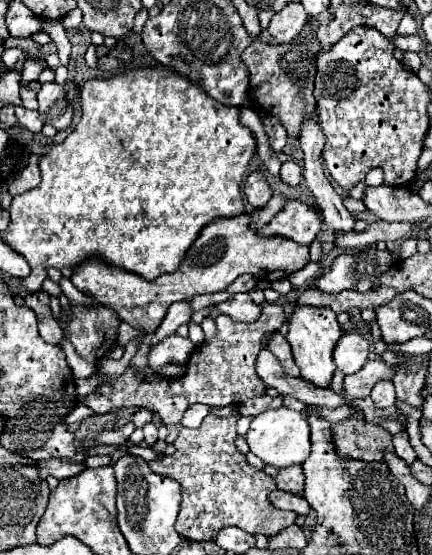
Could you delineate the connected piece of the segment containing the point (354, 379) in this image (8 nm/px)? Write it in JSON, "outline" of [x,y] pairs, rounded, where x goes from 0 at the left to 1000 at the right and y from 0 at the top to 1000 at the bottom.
{"outline":[[[884,649],[847,652],[829,670],[801,677],[796,710],[815,717],[847,717],[856,714],[856,703],[875,685],[894,685],[907,677],[912,677],[912,663],[894,659]]]}

